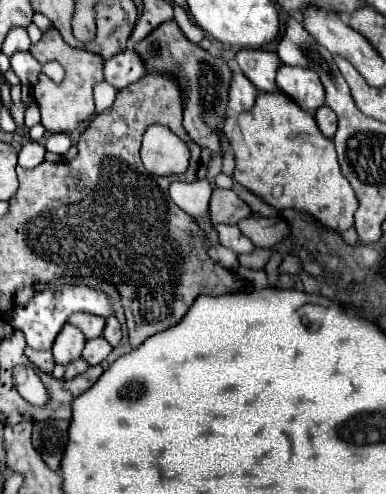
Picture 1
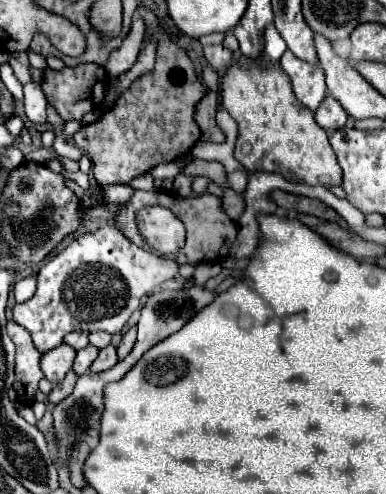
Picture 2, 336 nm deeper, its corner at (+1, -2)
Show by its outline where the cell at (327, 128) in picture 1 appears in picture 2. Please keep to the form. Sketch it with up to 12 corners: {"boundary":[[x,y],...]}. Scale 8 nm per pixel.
{"boundary":[[326,96],[314,112],[324,130],[338,130],[348,114],[334,96]]}

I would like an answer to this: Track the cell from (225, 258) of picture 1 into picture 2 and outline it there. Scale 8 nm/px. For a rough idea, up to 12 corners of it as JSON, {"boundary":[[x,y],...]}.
{"boundary":[[106,226],[38,272],[12,318],[40,354],[116,334],[176,260]]}

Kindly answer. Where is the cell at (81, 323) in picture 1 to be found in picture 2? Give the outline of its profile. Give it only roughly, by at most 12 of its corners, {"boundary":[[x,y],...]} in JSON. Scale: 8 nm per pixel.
{"boundary":[[70,332],[64,342],[76,350],[90,344],[86,332]]}

